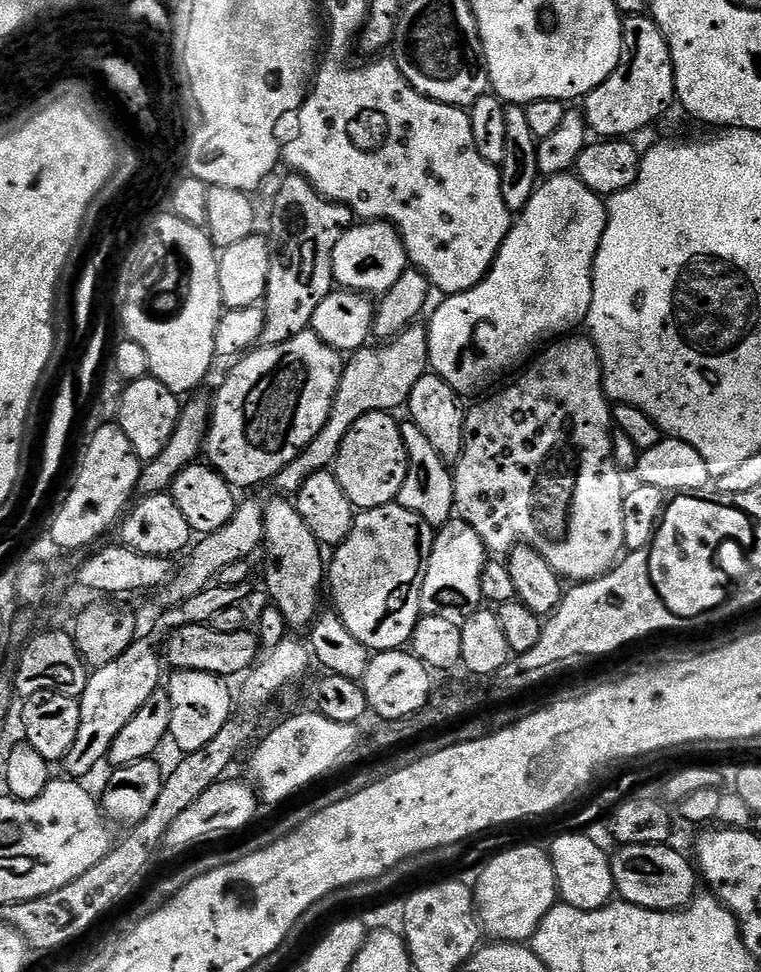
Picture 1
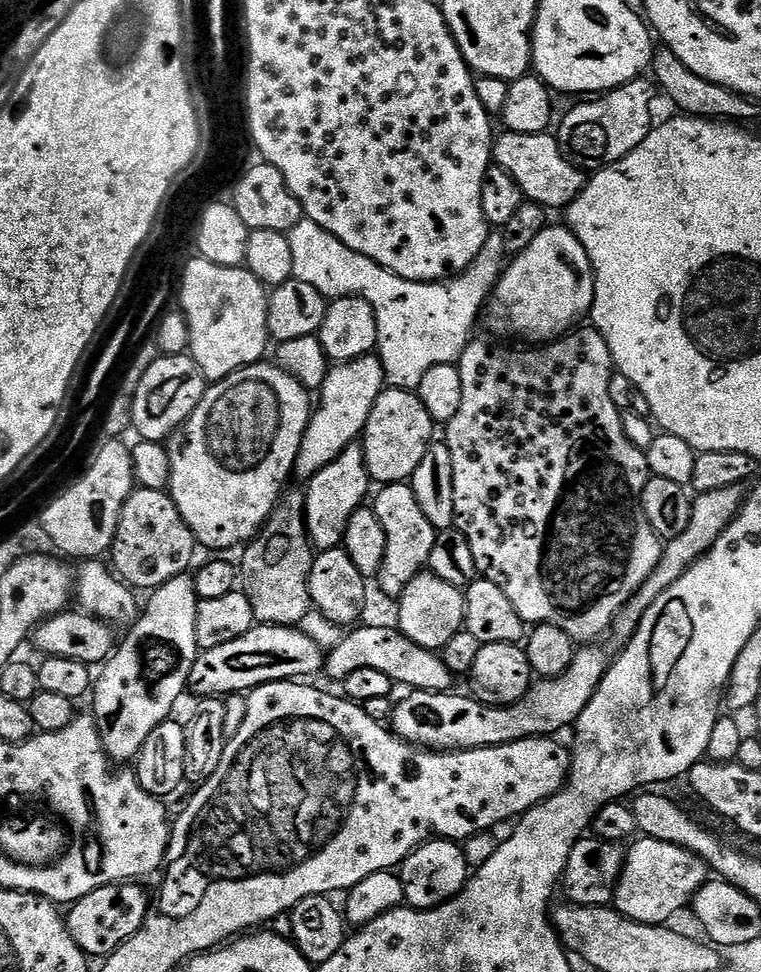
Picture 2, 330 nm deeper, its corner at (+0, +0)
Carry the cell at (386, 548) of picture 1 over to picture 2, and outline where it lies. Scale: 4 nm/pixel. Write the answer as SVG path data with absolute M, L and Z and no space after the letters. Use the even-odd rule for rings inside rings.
M411 483L385 484L379 491L374 507L378 522L382 522L382 530L386 530L386 558L380 567L378 583L386 595L398 598L408 583L425 571L438 530L428 521L426 514L422 514L422 506L418 506Z

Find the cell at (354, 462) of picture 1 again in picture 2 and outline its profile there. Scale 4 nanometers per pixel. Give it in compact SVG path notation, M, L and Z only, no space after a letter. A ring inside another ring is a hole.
M385 387L384 392L374 402L374 410L370 410L370 418L364 427L362 447L368 475L377 485L402 484L411 481L418 470L422 458L426 458L426 450L434 442L432 436L434 421L422 406L416 392L407 392L401 388Z

